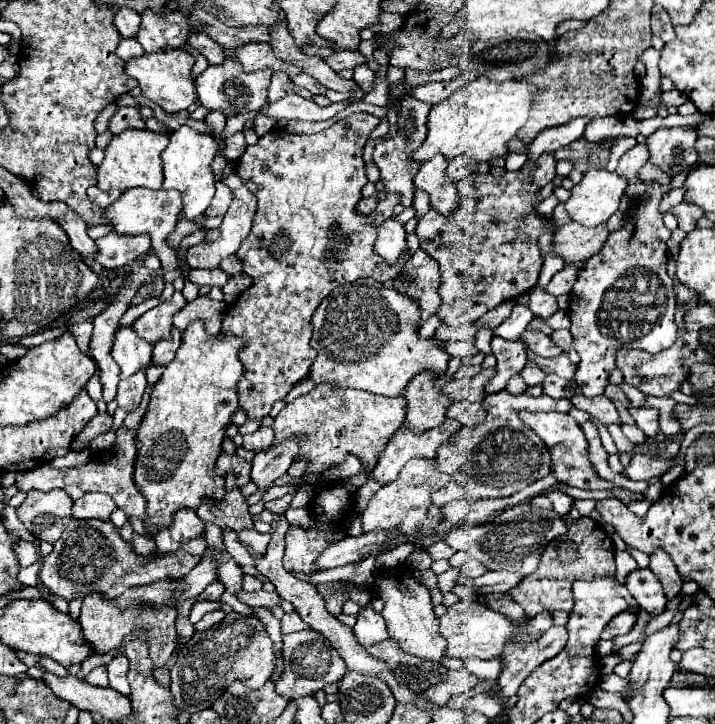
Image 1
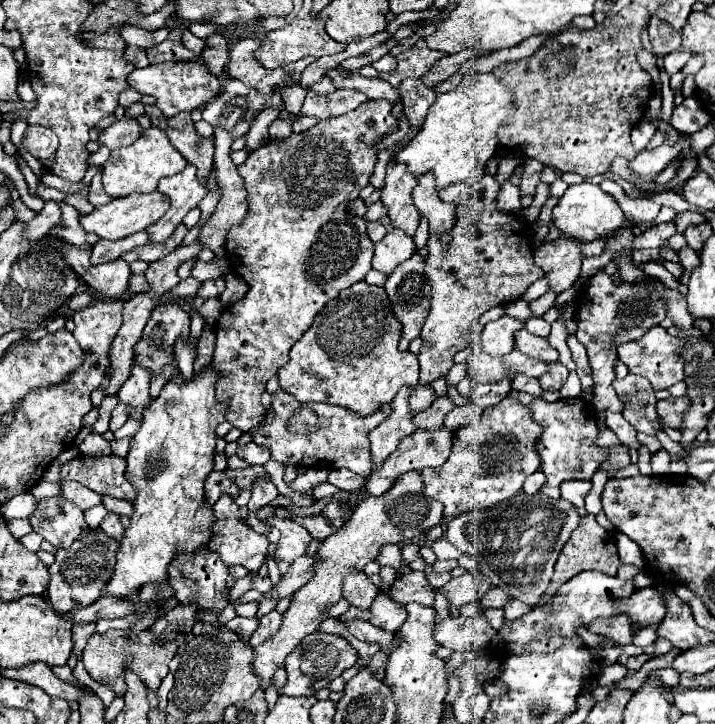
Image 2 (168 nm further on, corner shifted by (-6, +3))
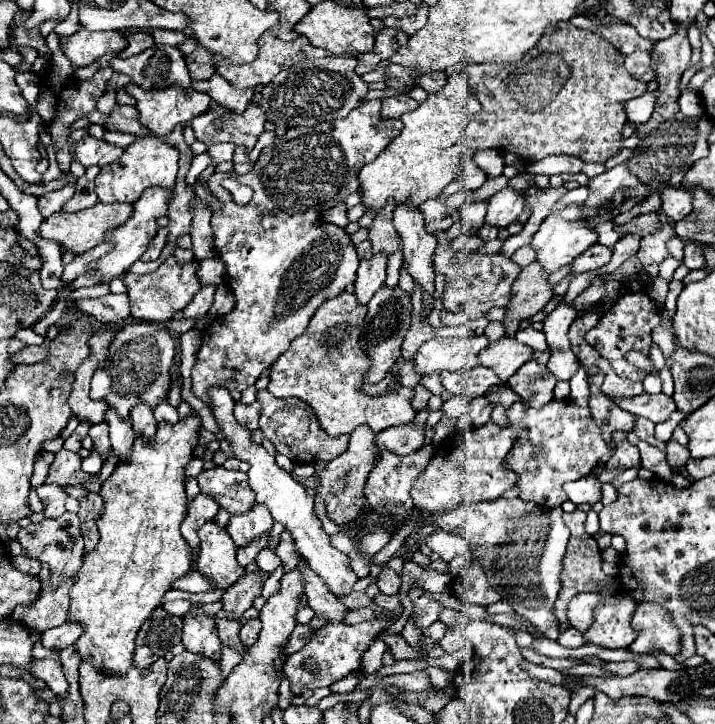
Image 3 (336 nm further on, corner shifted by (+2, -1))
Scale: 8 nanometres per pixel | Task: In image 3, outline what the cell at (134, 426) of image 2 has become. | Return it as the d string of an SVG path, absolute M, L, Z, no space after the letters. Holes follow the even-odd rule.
M92 452L87 458L82 461L82 470L87 473L97 474L102 467L102 459L98 452Z

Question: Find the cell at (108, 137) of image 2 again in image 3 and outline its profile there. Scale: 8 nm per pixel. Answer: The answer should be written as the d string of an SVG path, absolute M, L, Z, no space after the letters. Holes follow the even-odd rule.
M84 136L80 142L76 142L76 148L72 152L72 160L80 162L84 168L88 166L106 166L116 162L122 156L122 148L112 146L104 140L96 140L92 136Z

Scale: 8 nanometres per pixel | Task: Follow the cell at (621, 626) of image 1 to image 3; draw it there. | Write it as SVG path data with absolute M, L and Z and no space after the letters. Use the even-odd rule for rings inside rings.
M566 628L566 632L560 634L560 644L566 648L578 648L584 642L584 636L576 628Z

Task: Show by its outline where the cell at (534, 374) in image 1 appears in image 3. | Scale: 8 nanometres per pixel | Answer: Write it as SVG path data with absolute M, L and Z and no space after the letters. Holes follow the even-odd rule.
M492 386L488 388L488 392L484 394L484 398L492 404L492 406L504 406L506 410L520 400L520 396L516 396L516 392L512 392L508 386Z

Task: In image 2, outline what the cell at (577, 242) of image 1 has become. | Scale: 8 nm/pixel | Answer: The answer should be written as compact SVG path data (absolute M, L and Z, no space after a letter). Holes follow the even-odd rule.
M566 236L544 242L534 250L534 262L546 272L550 288L558 294L576 282L582 258L582 242Z

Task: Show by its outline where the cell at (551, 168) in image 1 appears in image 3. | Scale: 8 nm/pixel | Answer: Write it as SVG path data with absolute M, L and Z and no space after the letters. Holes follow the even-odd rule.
M504 188L488 198L486 224L496 228L508 228L520 216L522 208L524 208L522 196L512 188Z

